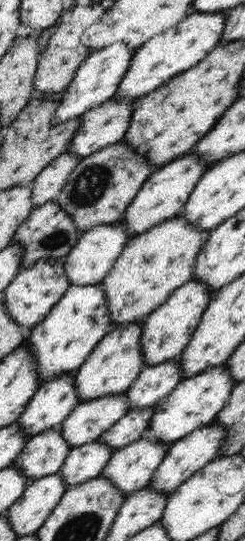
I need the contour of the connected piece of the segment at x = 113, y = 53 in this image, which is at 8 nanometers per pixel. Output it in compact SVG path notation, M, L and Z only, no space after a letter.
M114 42L92 51L84 63L78 67L72 83L65 88L64 97L60 100L60 107L56 109L52 122L57 124L82 116L89 109L112 99L116 95L120 83L126 77L128 69L130 69L134 53L136 53L136 48L132 48L124 42Z

